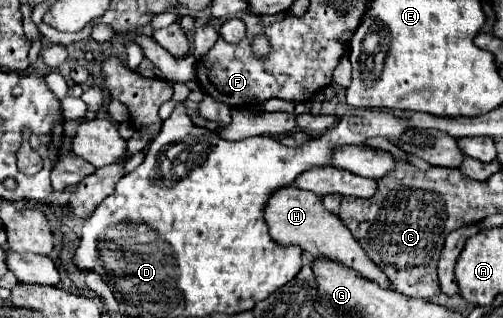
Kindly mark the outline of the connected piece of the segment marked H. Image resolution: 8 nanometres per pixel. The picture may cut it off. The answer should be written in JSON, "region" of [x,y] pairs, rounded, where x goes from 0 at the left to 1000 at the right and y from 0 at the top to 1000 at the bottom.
{"region":[[[586,582],[559,588],[543,601],[539,619],[531,626],[523,657],[523,689],[535,714],[535,739],[543,758],[559,770],[594,770],[602,789],[614,789],[622,808],[634,802],[666,808],[666,821],[682,821],[682,833],[698,833],[706,852],[722,858],[722,871],[738,871],[742,884],[753,884],[765,909],[777,909],[777,896],[769,896],[769,871],[761,871],[761,858],[753,858],[753,846],[738,833],[730,796],[722,796],[718,770],[706,758],[706,745],[698,745],[698,726],[674,695],[674,682],[642,657],[634,613],[618,601],[598,601]]]}

